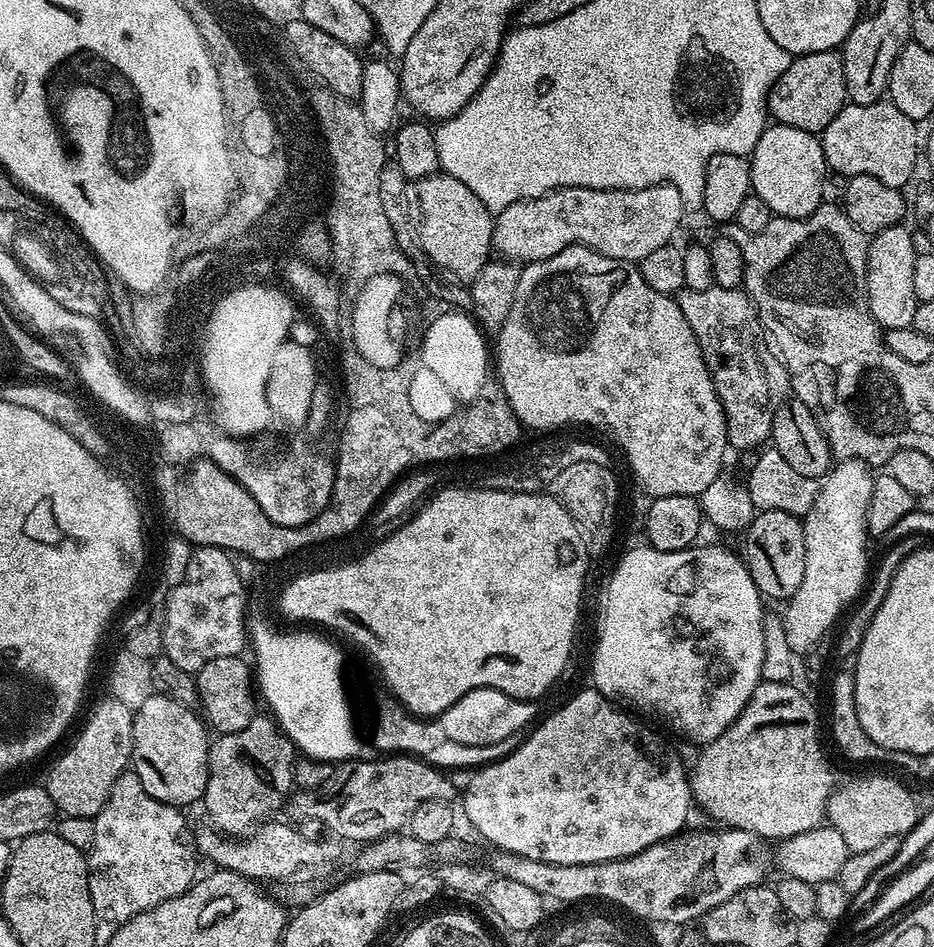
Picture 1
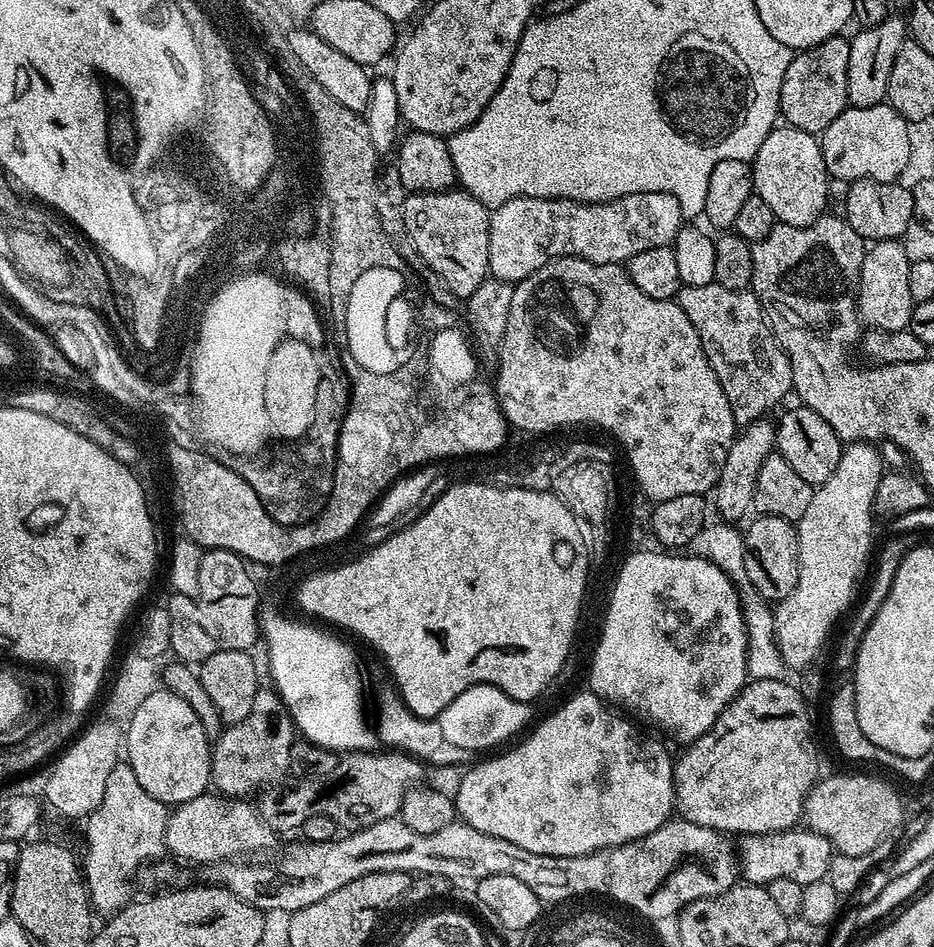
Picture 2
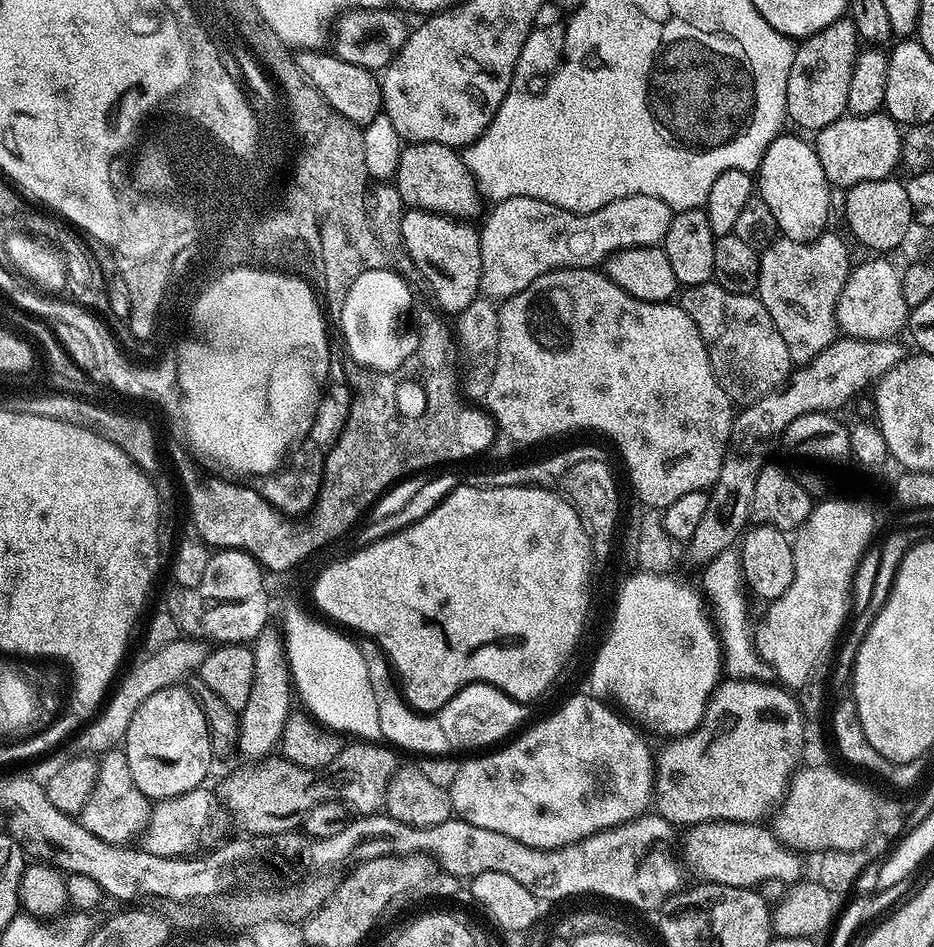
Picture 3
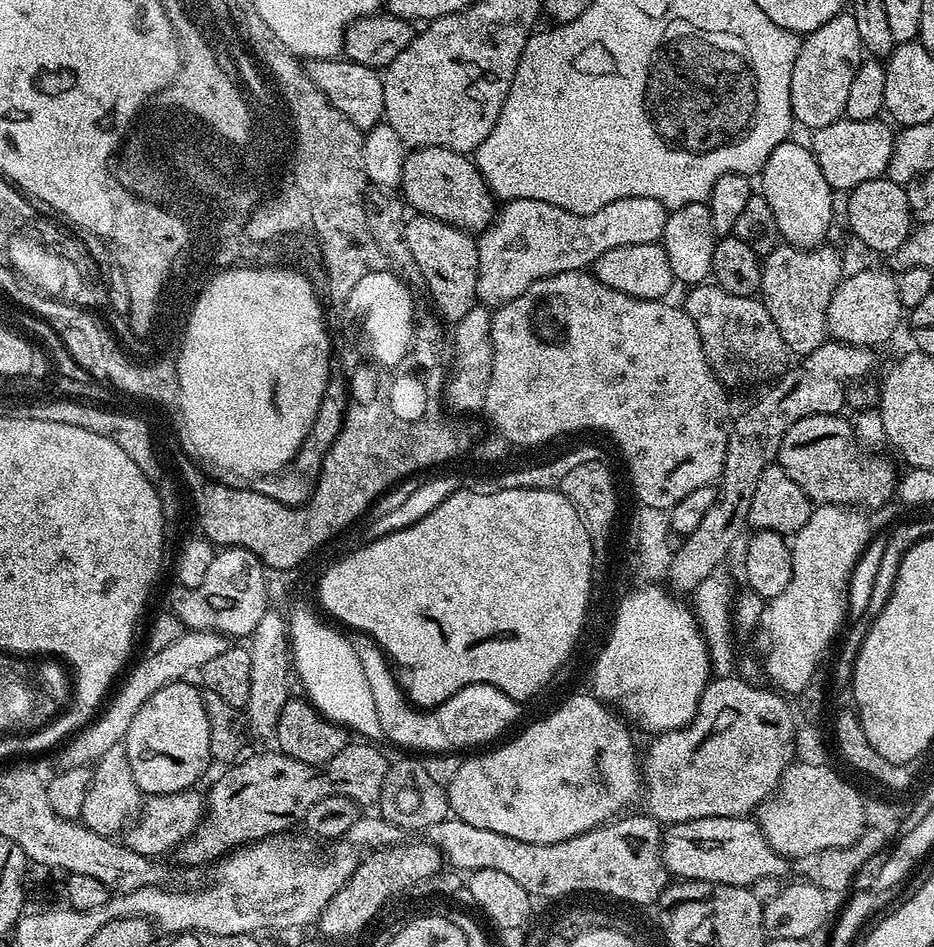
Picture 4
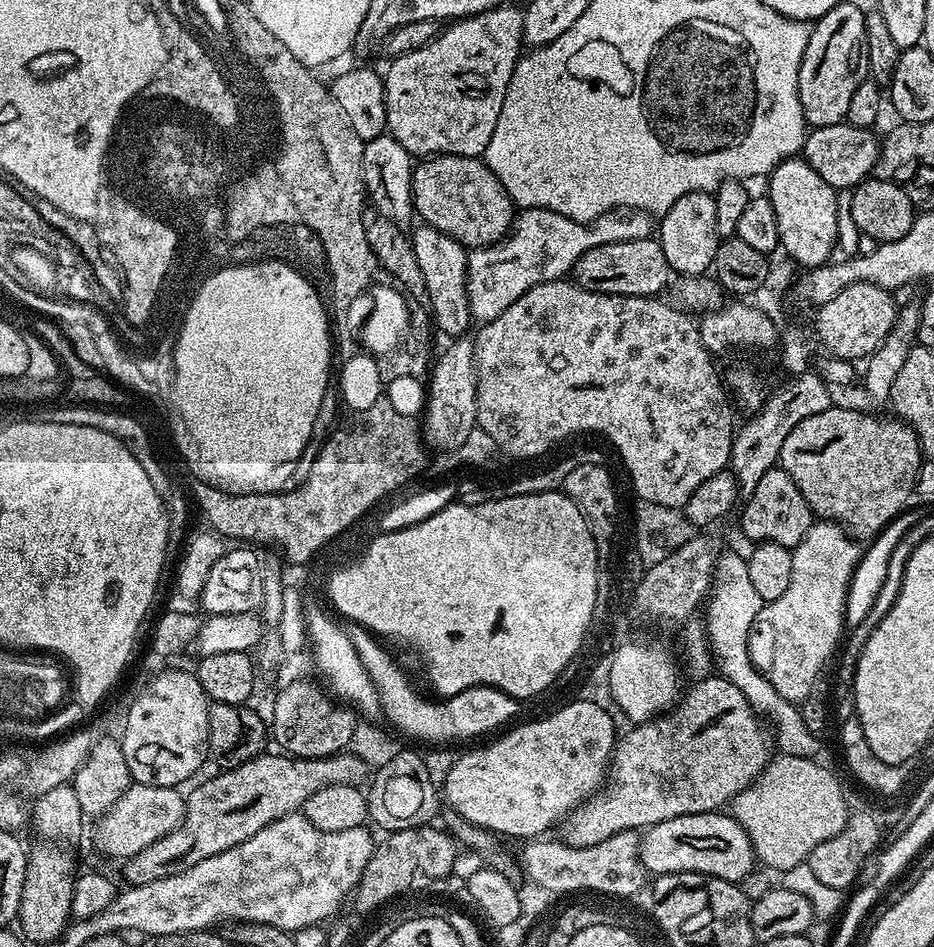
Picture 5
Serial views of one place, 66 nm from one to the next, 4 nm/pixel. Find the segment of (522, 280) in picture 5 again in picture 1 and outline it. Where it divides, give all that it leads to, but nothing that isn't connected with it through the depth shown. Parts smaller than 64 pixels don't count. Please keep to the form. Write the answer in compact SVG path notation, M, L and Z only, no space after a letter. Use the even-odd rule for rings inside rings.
M655 184L649 188L639 188L638 190L557 188L555 192L548 192L544 196L539 196L533 200L519 200L518 202L514 202L510 206L503 208L501 212L495 213L492 226L492 246L503 259L509 262L519 262L521 265L533 264L539 260L545 260L575 244L592 248L598 254L606 254L606 258L618 258L619 260L627 260L629 262L639 262L646 258L646 254L654 254L654 250L658 250L658 246L666 246L667 244L673 243L674 237L672 237L672 235L679 230L680 223L682 223L684 219L686 219L686 213L684 211L684 203L682 202L682 194L678 194L678 190L672 184Z

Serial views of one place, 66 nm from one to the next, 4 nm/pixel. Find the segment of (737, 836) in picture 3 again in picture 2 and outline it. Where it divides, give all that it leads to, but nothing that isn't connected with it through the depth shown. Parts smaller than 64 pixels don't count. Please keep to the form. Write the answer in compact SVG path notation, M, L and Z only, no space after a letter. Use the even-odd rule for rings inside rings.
M811 830L767 832L753 836L740 836L738 844L738 868L743 879L750 884L767 885L774 878L790 878L805 885L818 882L828 875L828 867L834 855L832 843L822 834Z

